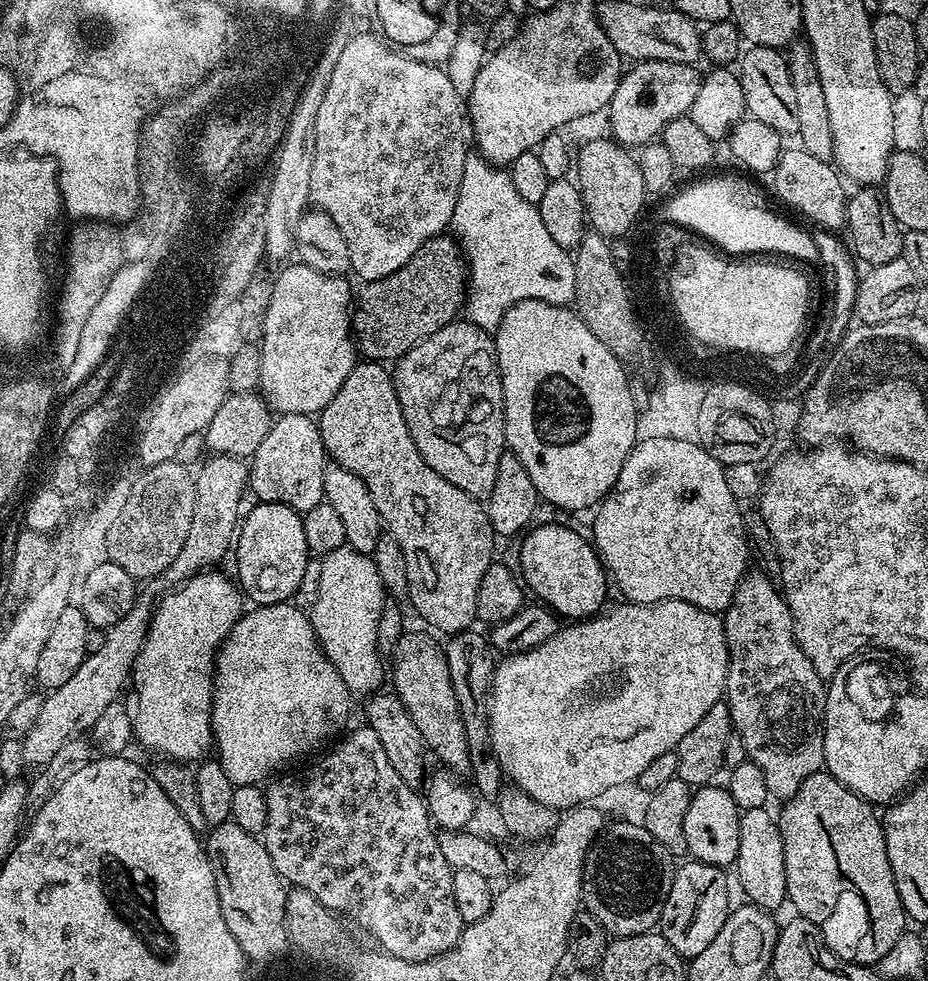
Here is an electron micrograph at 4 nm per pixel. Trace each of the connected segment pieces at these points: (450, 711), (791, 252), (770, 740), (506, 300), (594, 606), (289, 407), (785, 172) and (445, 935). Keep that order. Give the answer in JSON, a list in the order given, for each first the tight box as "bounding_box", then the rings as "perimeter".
[{"bounding_box":[390,631,472,778],"perimeter":[[[405,631],[390,657],[390,684],[410,718],[414,718],[414,726],[418,726],[418,734],[422,734],[425,749],[433,752],[447,771],[460,778],[467,777],[472,767],[470,750],[466,746],[466,726],[462,726],[462,714],[458,710],[458,698],[454,698],[450,666],[446,666],[443,647],[420,632]]]},{"bounding_box":[663,176,817,261],"perimeter":[[[712,176],[709,180],[700,180],[697,184],[690,185],[689,188],[681,187],[667,201],[669,204],[664,208],[663,219],[669,224],[691,229],[697,237],[712,240],[717,249],[728,254],[781,252],[784,255],[781,257],[791,258],[793,261],[815,261],[817,251],[813,233],[803,232],[798,225],[771,212],[766,200],[756,200],[756,196],[752,196],[752,183],[751,179],[743,180],[740,176]]]},{"bounding_box":[722,571,826,800],"perimeter":[[[749,571],[738,582],[730,606],[722,613],[726,646],[728,647],[728,677],[724,683],[726,703],[733,729],[746,746],[748,759],[754,761],[766,778],[769,797],[789,800],[810,778],[824,768],[824,697],[826,682],[814,670],[810,658],[796,645],[796,631],[788,604],[777,581],[764,572]]]},{"bounding_box":[451,154,575,333],"perimeter":[[[469,154],[466,158],[466,166],[462,170],[462,186],[458,190],[458,198],[454,202],[454,214],[452,215],[451,231],[454,233],[455,239],[462,245],[462,251],[466,257],[468,265],[468,294],[466,297],[466,318],[474,326],[478,326],[482,330],[495,333],[496,327],[502,322],[502,318],[506,314],[506,310],[510,310],[510,306],[514,306],[523,300],[537,300],[538,302],[550,302],[551,304],[559,304],[568,306],[573,303],[575,298],[574,288],[574,270],[573,257],[570,255],[569,249],[558,246],[558,242],[554,242],[554,238],[550,238],[550,233],[546,231],[546,225],[542,222],[542,214],[539,207],[530,202],[525,202],[518,190],[514,190],[514,182],[510,182],[507,171],[503,167],[490,164],[483,156],[479,154]]]},{"bounding_box":[520,524,610,622],"perimeter":[[[538,524],[521,539],[520,576],[526,585],[527,591],[531,595],[533,592],[537,596],[533,597],[541,605],[551,608],[557,617],[569,616],[567,618],[569,621],[579,622],[597,615],[605,607],[604,599],[608,596],[610,580],[595,547],[590,543],[589,537],[587,535],[584,535],[585,537],[579,536],[574,529],[567,528],[564,524]]]},{"bounding_box":[258,262,358,416],"perimeter":[[[293,262],[289,268],[284,268],[276,276],[276,281],[270,284],[269,308],[265,314],[264,333],[261,335],[258,347],[260,349],[260,387],[259,395],[264,400],[273,413],[285,416],[286,414],[302,414],[303,416],[312,416],[319,414],[324,407],[330,402],[330,398],[334,398],[334,394],[338,394],[338,390],[342,390],[342,382],[346,382],[346,378],[350,374],[350,370],[355,368],[358,363],[358,349],[354,343],[352,335],[352,314],[354,308],[354,288],[344,281],[343,275],[339,276],[323,276],[318,270],[310,270],[310,266],[299,262]]]},{"bounding_box":[772,147,848,230],"perimeter":[[[787,147],[780,153],[772,178],[777,196],[808,219],[820,224],[819,227],[826,230],[845,227],[848,192],[844,190],[841,173],[829,161],[816,158],[802,147]]]},{"bounding_box":[264,726,466,962],"perimeter":[[[367,726],[350,732],[329,756],[321,755],[313,768],[293,776],[281,775],[264,788],[264,849],[270,854],[270,862],[274,862],[274,870],[278,870],[281,880],[314,894],[329,912],[349,916],[381,944],[377,945],[387,955],[406,962],[440,956],[460,943],[466,927],[454,902],[454,869],[442,855],[440,838],[428,815],[425,797],[402,782],[394,766],[390,766],[378,734]]]}]

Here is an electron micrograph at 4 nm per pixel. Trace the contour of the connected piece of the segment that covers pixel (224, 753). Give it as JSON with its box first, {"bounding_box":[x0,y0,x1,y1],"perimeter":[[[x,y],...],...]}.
{"bounding_box":[212,602,350,786],"perimeter":[[[292,602],[266,604],[251,610],[241,615],[240,621],[232,627],[228,637],[220,645],[220,650],[216,653],[216,671],[212,678],[214,752],[222,770],[226,770],[226,778],[230,778],[234,786],[259,785],[284,770],[279,768],[284,768],[311,752],[319,753],[319,748],[331,736],[339,737],[345,731],[344,723],[348,720],[348,700],[350,701],[350,693],[346,682],[342,682],[342,674],[334,670],[330,658],[326,658],[326,654],[320,649],[311,615],[307,611],[296,608]]]}

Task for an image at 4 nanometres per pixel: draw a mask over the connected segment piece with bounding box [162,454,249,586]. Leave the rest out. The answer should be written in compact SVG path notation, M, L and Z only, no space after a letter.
M212 454L199 465L199 468L195 473L196 513L194 522L190 522L190 534L186 534L186 543L182 546L178 558L174 558L172 565L163 574L163 583L168 583L168 586L179 585L196 575L197 572L215 569L219 565L216 563L227 552L229 555L238 531L238 521L242 516L240 503L243 502L244 492L246 496L246 489L249 487L249 465L239 456Z

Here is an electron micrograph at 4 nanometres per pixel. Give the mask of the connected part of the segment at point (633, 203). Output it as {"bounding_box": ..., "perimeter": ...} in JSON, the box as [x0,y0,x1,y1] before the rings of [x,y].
{"bounding_box":[574,138,646,238],"perimeter":[[[605,138],[582,145],[574,156],[574,176],[584,199],[587,223],[591,231],[605,238],[614,238],[624,228],[635,225],[646,201],[642,170],[637,157],[628,152],[615,140]]]}

